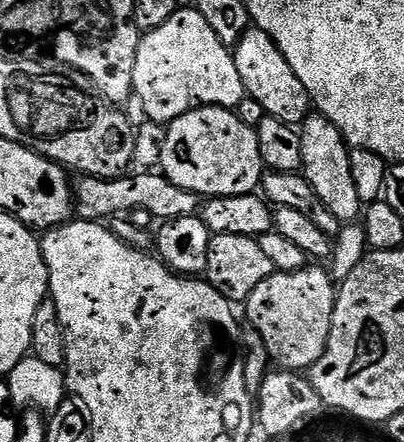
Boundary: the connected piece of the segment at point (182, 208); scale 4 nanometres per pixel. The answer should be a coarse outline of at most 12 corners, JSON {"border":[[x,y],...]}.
{"border":[[164,175],[82,176],[83,220],[148,210],[155,221],[195,215],[200,198]]}

